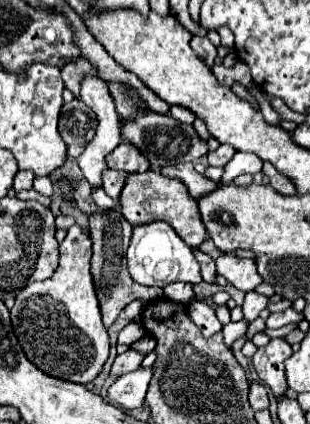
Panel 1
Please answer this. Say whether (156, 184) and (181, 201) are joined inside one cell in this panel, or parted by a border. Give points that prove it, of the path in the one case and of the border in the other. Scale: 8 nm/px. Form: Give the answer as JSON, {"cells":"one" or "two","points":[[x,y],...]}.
{"cells":"one","points":[[169,190]]}

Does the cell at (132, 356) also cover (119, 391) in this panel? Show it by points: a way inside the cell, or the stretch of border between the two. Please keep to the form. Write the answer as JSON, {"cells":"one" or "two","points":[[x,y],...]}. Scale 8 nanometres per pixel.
{"cells":"two","points":[[118,377],[121,377],[126,373],[131,373],[132,371],[135,371],[136,369],[139,369],[141,367]]}

